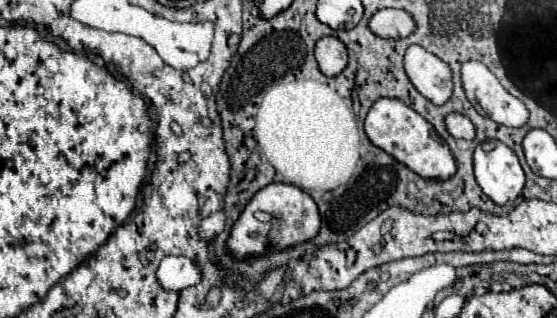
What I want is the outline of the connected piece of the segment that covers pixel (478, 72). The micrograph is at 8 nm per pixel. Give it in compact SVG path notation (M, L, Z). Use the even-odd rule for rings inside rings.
M464 62L460 74L466 98L474 108L504 126L520 128L526 124L528 110L524 102L506 92L498 78L482 62Z

